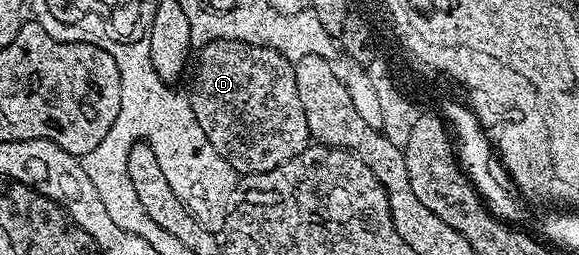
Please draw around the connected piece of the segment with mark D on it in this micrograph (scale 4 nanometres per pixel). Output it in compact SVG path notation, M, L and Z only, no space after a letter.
M212 38L205 41L199 47L199 50L200 55L197 58L195 55L194 58L196 75L192 78L192 90L190 89L192 111L198 120L198 124L202 124L202 132L206 132L206 140L210 144L214 144L214 152L218 152L218 156L222 156L222 160L226 160L226 164L230 164L230 168L235 170L237 175L243 176L246 174L257 174L258 172L270 172L270 168L278 168L278 164L286 164L286 160L298 156L310 145L310 135L308 133L308 125L306 124L306 108L302 108L302 96L298 96L296 67L292 60L272 47L255 46L254 44L239 42L238 40Z

